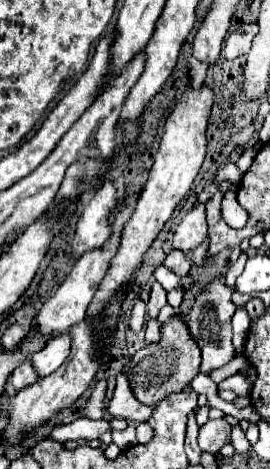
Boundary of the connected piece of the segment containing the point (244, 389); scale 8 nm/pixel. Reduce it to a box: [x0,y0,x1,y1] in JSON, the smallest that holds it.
[218,373,251,397]

